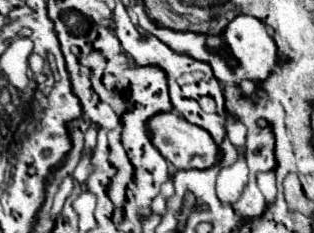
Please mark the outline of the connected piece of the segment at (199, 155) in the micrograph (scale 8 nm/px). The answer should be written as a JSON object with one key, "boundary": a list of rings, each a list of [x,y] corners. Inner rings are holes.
{"boundary":[[[177,111],[155,115],[149,121],[149,131],[151,131],[151,137],[153,137],[153,145],[177,169],[209,169],[209,167],[213,167],[221,161],[221,149],[213,141],[213,137],[205,129],[191,125],[189,121],[179,117]]]}

